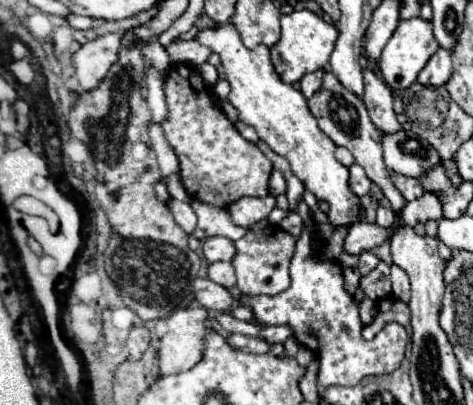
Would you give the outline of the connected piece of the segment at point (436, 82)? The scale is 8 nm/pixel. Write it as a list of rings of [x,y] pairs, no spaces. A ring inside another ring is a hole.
[[[439,48],[431,60],[427,62],[427,66],[419,72],[417,82],[423,86],[445,86],[447,80],[453,74],[453,66],[451,66],[451,56],[447,50]]]

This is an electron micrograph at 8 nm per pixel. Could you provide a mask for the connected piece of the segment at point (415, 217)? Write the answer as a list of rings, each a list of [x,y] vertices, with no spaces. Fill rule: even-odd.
[[[423,194],[421,198],[407,202],[401,212],[401,222],[407,226],[425,224],[427,220],[441,222],[443,220],[443,202],[439,194]]]

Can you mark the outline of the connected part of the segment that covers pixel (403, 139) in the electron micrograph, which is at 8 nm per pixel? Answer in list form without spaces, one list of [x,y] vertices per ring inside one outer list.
[[[399,130],[397,134],[383,134],[383,160],[385,164],[403,176],[409,178],[423,178],[427,170],[433,170],[441,164],[439,152],[429,144],[423,142],[415,132]]]

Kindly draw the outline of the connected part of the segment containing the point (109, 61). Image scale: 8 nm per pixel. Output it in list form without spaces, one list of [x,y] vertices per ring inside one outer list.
[[[107,34],[83,44],[73,54],[75,76],[85,92],[95,90],[95,86],[99,86],[99,82],[107,76],[107,70],[119,62],[121,38],[123,34]]]

